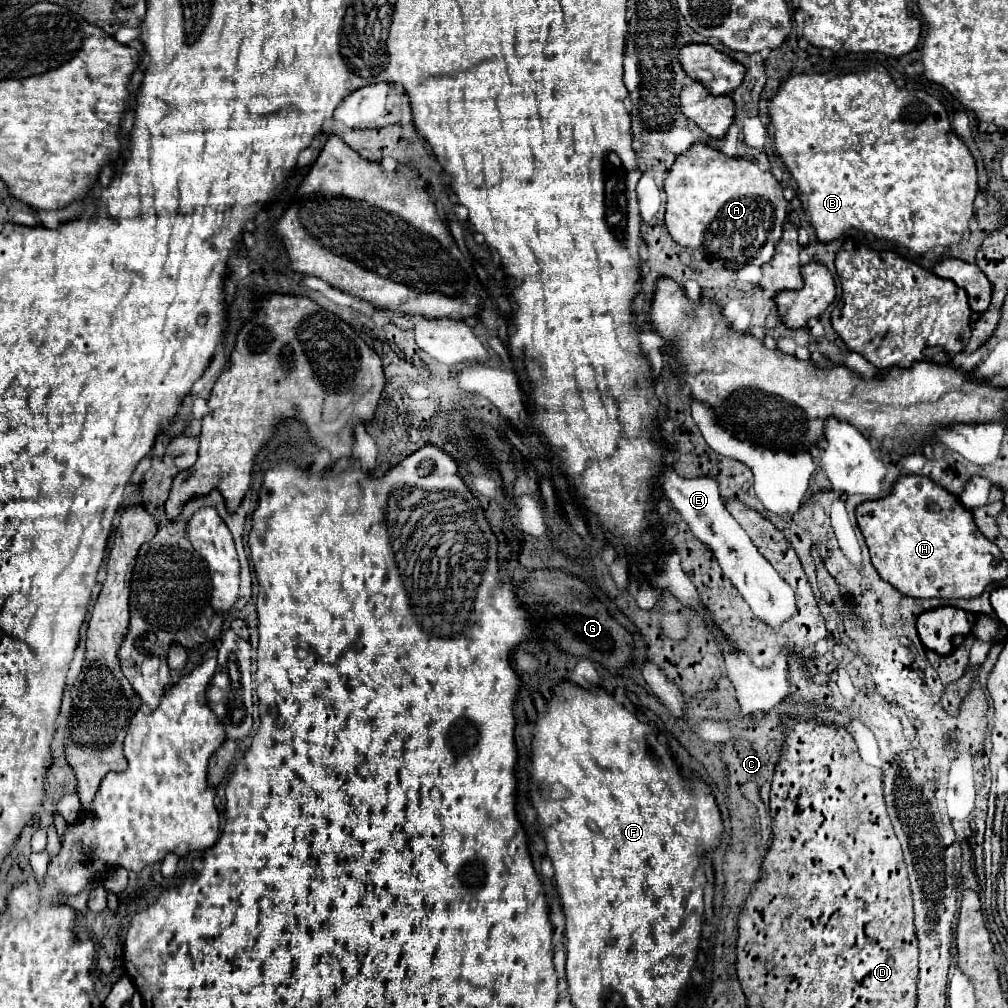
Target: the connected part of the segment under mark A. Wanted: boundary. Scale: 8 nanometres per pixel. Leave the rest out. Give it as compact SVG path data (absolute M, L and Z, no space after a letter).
M701 142L693 144L671 166L665 178L665 194L665 226L677 244L697 248L709 260L727 260L737 266L761 266L773 258L789 202L775 176L763 172L755 162L729 158Z

